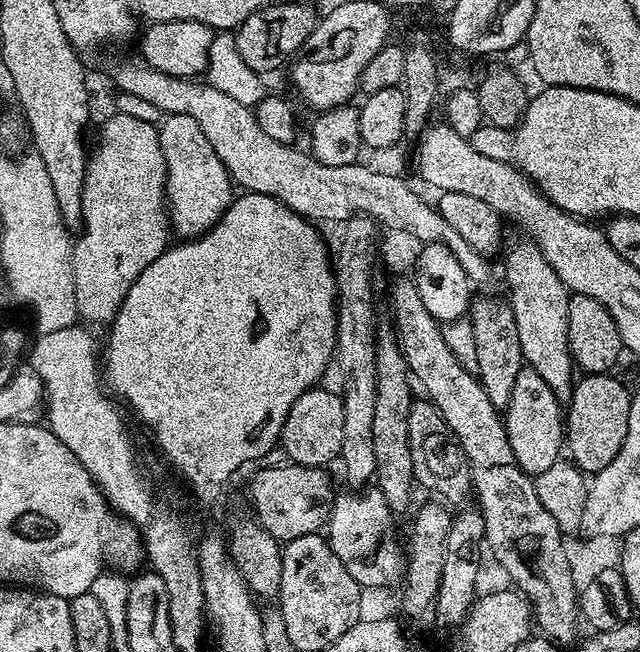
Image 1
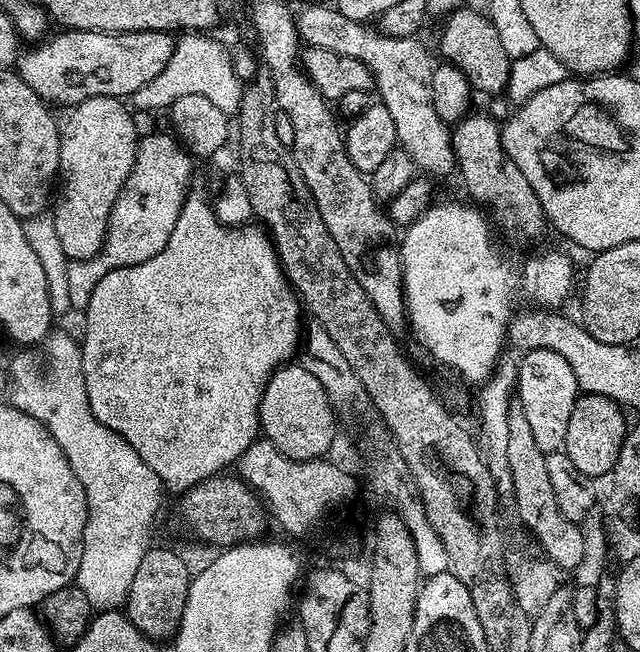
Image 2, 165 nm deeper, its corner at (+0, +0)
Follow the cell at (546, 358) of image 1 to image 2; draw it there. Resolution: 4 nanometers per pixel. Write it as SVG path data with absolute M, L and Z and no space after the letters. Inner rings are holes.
M475 112L465 116L463 120L455 121L451 129L455 167L458 172L460 168L465 190L473 196L471 199L477 205L487 209L495 227L500 227L510 239L528 244L531 240L538 239L546 229L544 208L538 202L538 194L534 194L534 186L530 186L530 182L526 182L522 175L522 170L518 170L518 166L510 162L502 146L501 125L488 114Z

